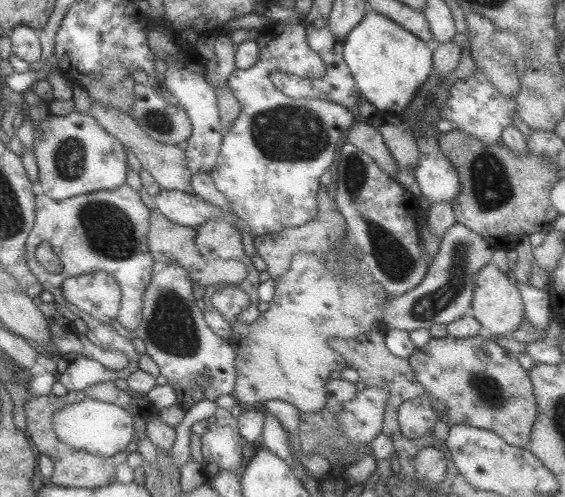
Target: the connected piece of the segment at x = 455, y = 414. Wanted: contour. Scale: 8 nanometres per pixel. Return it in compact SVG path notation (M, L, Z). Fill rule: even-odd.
M482 332L464 339L456 339L449 335L444 338L430 338L424 347L415 348L407 362L413 369L415 380L425 389L425 394L432 399L432 403L429 398L414 398L400 404L396 421L404 437L417 439L431 432L437 421L444 421L449 427L466 424L493 432L510 446L526 446L537 415L532 383L527 371L521 368L518 360L510 352L498 346L490 336ZM436 401L444 406L443 414L433 410Z

